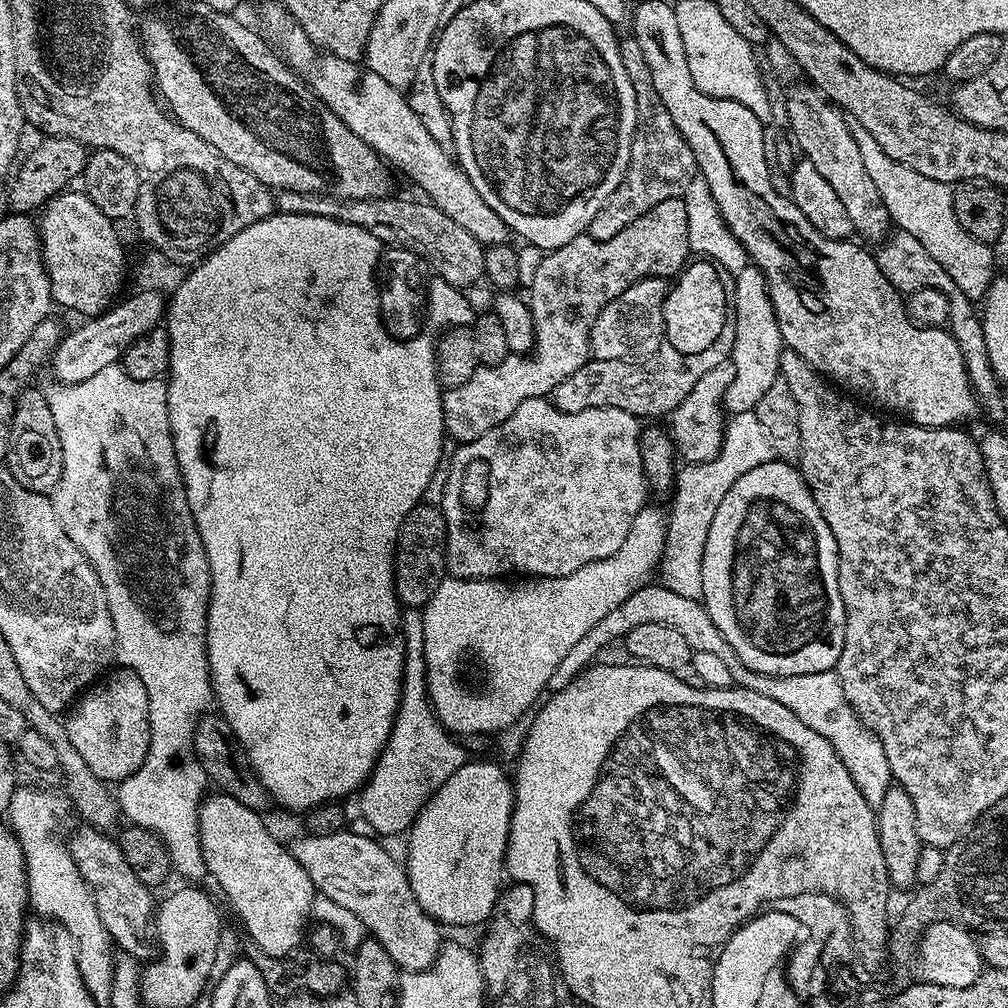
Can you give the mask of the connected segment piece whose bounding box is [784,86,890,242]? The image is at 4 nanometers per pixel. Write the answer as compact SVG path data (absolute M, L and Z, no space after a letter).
M811 86L792 88L788 92L788 101L784 108L788 111L788 124L792 127L792 136L801 148L803 159L814 162L814 170L830 182L830 187L842 198L846 211L850 214L850 222L858 237L880 242L889 235L890 217L882 198L878 194L878 186L866 174L862 162L862 150L858 150L858 142L854 142L854 134L848 129L849 121L845 113L837 108L823 92Z

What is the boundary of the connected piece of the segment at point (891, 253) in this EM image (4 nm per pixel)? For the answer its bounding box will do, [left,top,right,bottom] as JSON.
[874,230,1004,419]

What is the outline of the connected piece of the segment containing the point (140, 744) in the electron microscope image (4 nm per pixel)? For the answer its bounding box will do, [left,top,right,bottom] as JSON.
[66,674,148,782]

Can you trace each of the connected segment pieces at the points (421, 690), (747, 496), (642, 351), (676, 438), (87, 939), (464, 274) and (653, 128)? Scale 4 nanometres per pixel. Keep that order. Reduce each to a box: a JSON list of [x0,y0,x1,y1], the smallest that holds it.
[[358,606,468,837],[702,458,846,676],[588,276,669,362],[670,362,736,464],[6,786,114,1006],[274,189,484,289],[587,38,698,240]]

